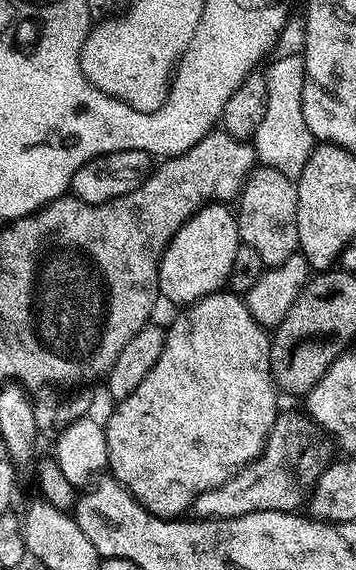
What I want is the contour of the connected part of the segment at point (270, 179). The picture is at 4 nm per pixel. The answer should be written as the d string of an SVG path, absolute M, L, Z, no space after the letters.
M254 168L246 177L245 185L240 191L235 205L235 216L241 244L253 248L259 259L263 259L265 266L284 263L291 259L293 253L298 252L297 183L281 171Z

